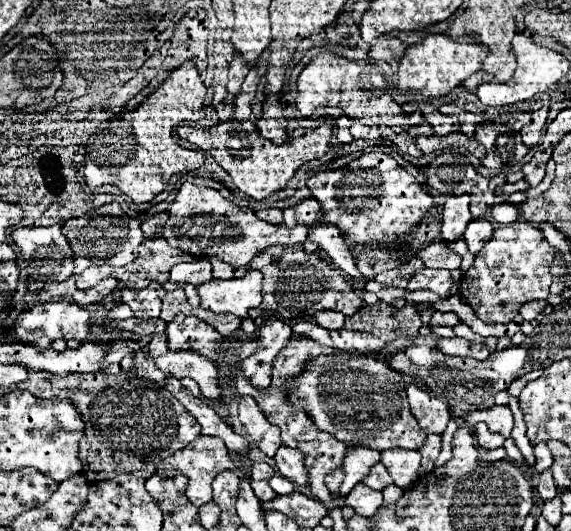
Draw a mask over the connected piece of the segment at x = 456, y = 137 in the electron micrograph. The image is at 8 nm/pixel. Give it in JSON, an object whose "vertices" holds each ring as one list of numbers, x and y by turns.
{"vertices":[[461,132,447,134,447,136,417,136,415,144,417,144,417,148,419,148,423,154,429,154,429,152,433,152,433,150,445,150,445,148,455,146,455,144,469,148,469,152,473,152,475,156,481,156,481,154,483,154,483,152,481,152,481,146,479,146,475,140,471,140,471,138,467,138,465,134,461,134]]}

